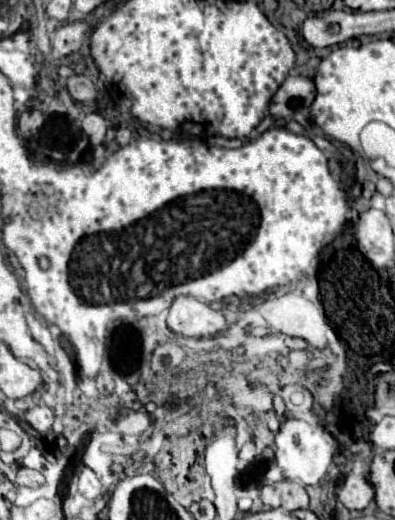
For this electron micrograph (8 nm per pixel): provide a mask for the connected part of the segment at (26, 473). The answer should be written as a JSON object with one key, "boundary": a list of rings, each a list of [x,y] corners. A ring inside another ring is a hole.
{"boundary":[[[21,467],[19,473],[17,473],[17,485],[29,485],[29,487],[35,487],[43,481],[41,473],[35,473],[33,469],[27,469],[27,467]]]}

